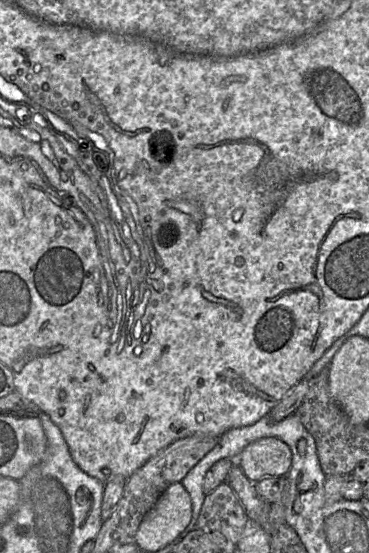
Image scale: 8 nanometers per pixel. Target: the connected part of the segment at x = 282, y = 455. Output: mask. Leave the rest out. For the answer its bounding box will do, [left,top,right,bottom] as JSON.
[236,437,292,482]

